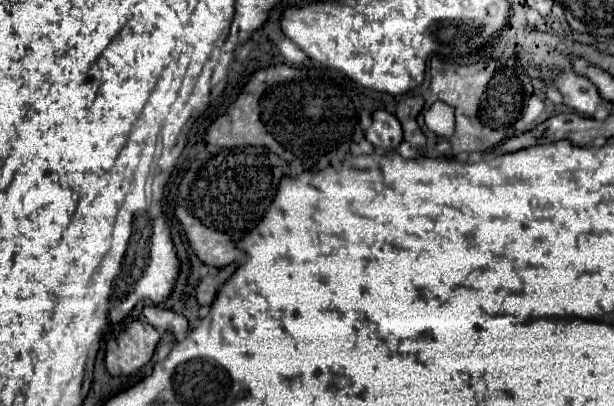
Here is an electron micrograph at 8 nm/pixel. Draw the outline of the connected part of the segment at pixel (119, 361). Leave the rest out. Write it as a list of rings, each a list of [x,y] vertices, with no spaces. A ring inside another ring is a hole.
[[[144,321],[128,323],[106,343],[106,367],[112,375],[128,375],[146,365],[156,349],[158,331]]]

